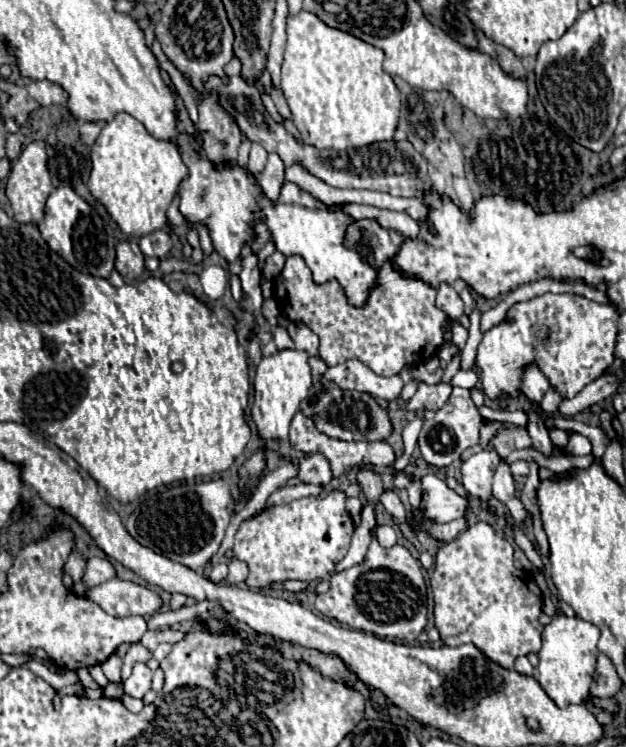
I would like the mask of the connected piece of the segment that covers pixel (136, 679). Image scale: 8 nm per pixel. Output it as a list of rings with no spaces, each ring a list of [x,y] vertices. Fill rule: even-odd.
[[[134,664],[132,676],[124,682],[124,694],[132,698],[142,698],[152,686],[152,670],[146,664]]]

